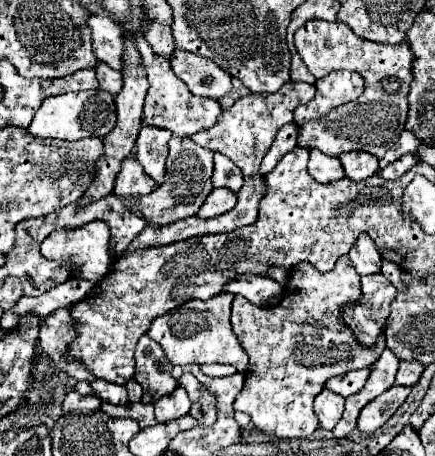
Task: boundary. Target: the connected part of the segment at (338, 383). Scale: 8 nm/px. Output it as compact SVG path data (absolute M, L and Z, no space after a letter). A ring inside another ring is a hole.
M360 369L360 371L350 371L350 373L344 373L342 377L332 377L324 383L326 389L342 395L342 397L350 397L358 391L362 391L362 387L366 385L370 377L370 369Z

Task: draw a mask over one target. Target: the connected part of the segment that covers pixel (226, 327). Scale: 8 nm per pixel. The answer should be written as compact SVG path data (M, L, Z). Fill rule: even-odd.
M220 293L208 301L186 301L184 305L172 309L166 315L160 315L152 321L148 335L164 349L172 365L186 363L230 363L238 371L246 371L248 357L230 325L230 303L232 293Z

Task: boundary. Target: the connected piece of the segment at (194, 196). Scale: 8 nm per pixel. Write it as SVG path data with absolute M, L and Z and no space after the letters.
M172 135L170 143L170 155L166 161L166 175L164 183L158 185L152 193L134 197L134 209L140 213L140 217L146 221L146 225L170 225L176 221L182 221L186 217L192 217L198 213L200 205L210 195L212 187L212 151L196 145L190 137L176 137Z

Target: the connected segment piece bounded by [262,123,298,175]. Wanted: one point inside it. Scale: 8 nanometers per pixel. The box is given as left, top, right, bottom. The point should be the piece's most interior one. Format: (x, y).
(287, 137)

